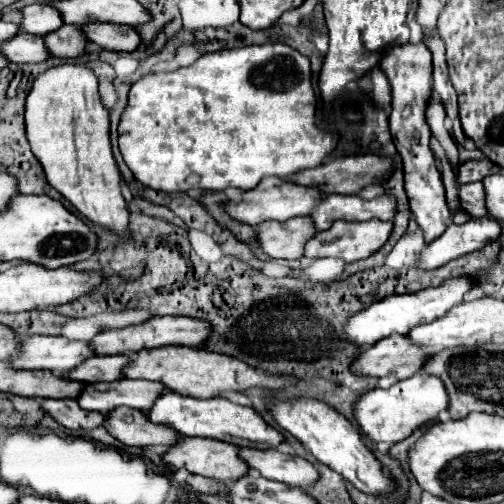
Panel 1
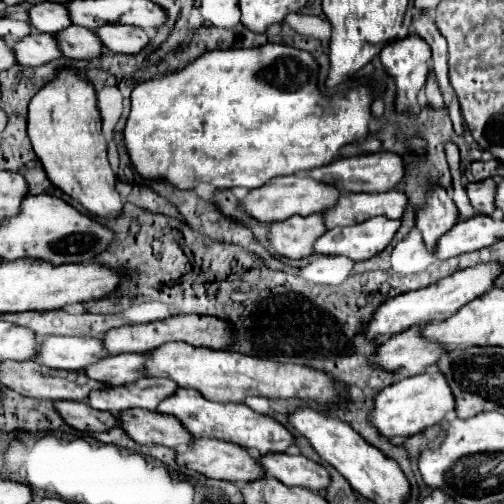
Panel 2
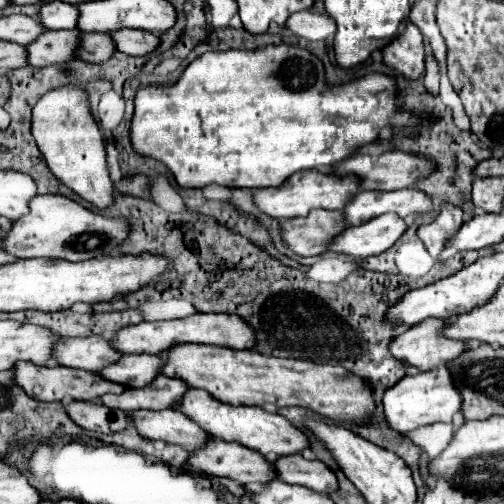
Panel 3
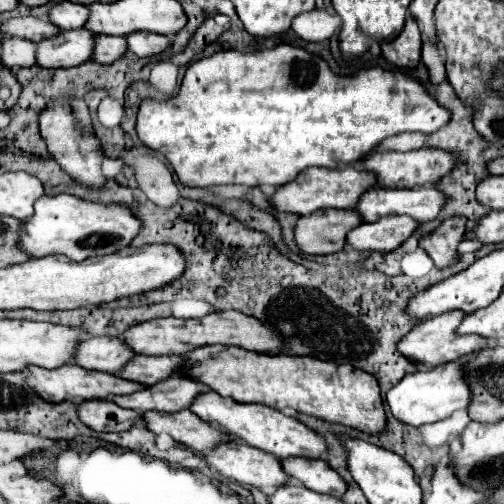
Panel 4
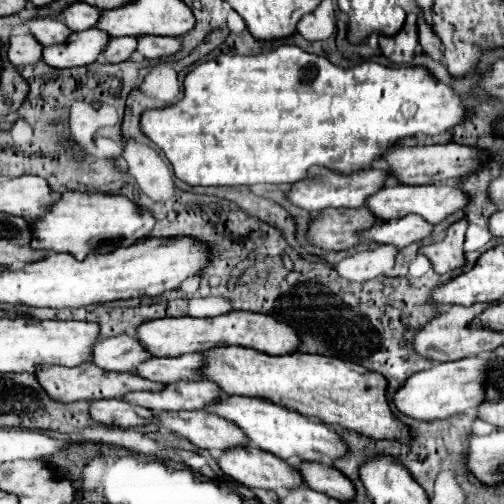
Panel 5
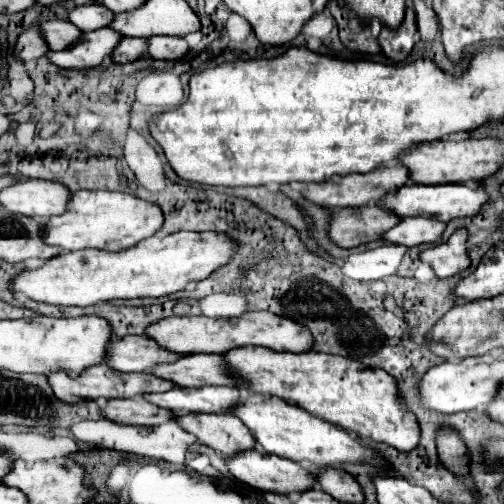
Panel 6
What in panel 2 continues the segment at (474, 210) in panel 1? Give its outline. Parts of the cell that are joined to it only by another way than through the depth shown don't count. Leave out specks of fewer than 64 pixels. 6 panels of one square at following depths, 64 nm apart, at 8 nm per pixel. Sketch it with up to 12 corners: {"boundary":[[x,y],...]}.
{"boundary":[[494,180],[466,184],[476,214],[494,212]]}

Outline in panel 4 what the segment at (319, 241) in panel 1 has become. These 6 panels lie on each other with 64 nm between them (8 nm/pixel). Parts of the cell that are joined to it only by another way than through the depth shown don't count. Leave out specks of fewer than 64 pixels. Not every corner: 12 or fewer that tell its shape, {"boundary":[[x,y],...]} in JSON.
{"boundary":[[410,216],[360,224],[346,234],[358,252],[392,252],[418,222]]}

